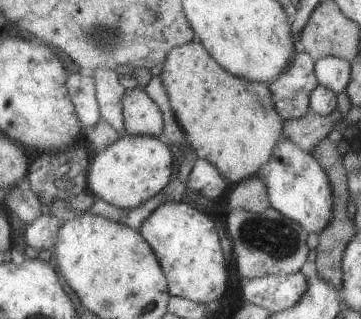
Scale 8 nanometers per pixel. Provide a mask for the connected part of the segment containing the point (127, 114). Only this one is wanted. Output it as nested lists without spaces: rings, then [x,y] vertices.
[[[141,86],[125,90],[123,105],[125,133],[161,137],[164,128],[163,114]]]

